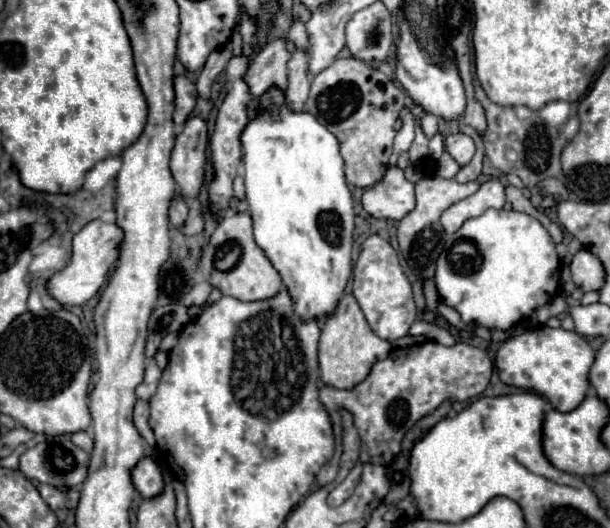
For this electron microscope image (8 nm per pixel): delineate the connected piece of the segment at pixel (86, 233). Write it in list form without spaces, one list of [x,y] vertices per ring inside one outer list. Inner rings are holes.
[[[103,220],[89,222],[73,238],[71,262],[49,280],[47,284],[49,294],[65,306],[81,306],[87,300],[91,300],[99,292],[99,288],[105,284],[109,270],[119,260],[121,242],[123,242],[123,230],[115,222],[103,222]]]

